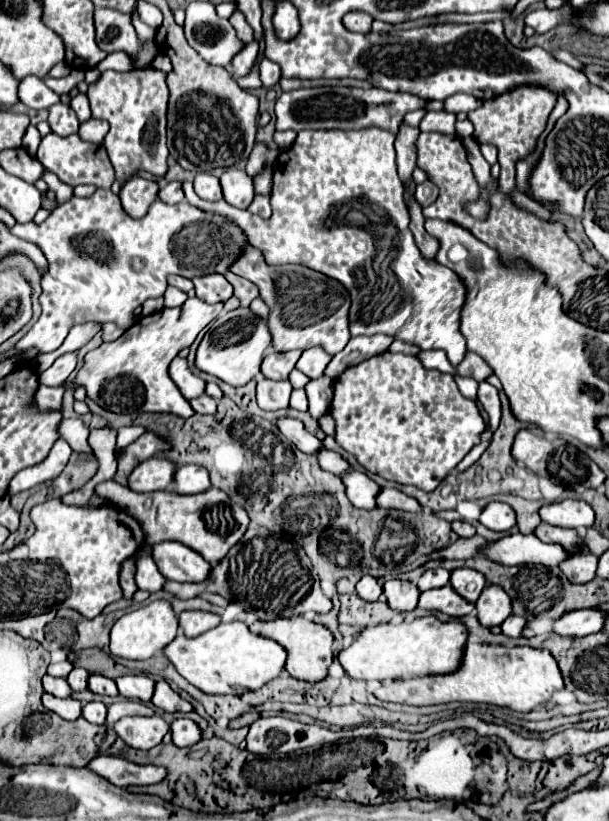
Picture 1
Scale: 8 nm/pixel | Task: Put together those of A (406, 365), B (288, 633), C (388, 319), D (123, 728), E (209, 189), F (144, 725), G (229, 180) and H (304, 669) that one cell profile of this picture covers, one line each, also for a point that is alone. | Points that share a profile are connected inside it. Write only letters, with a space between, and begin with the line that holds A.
A
B H
C
D F
E
G

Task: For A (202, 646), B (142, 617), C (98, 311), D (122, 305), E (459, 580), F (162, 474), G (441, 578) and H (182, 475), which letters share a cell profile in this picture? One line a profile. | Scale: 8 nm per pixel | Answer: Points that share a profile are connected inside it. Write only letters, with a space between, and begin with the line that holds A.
A
B
C D
E
F
G
H

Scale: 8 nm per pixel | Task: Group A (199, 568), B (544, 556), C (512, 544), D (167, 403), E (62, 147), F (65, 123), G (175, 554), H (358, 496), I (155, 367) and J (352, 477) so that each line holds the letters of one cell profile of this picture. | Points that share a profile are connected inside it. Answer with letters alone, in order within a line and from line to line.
A G
B C
D I
E
F
H J

